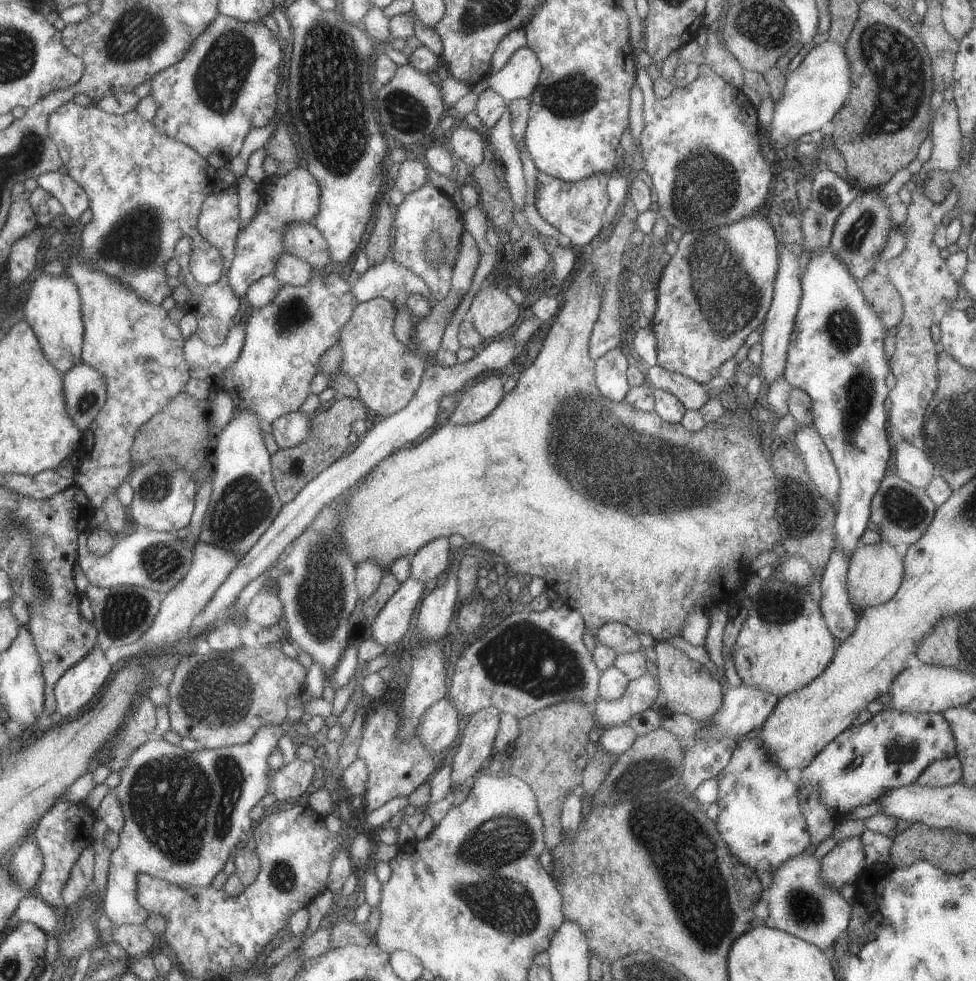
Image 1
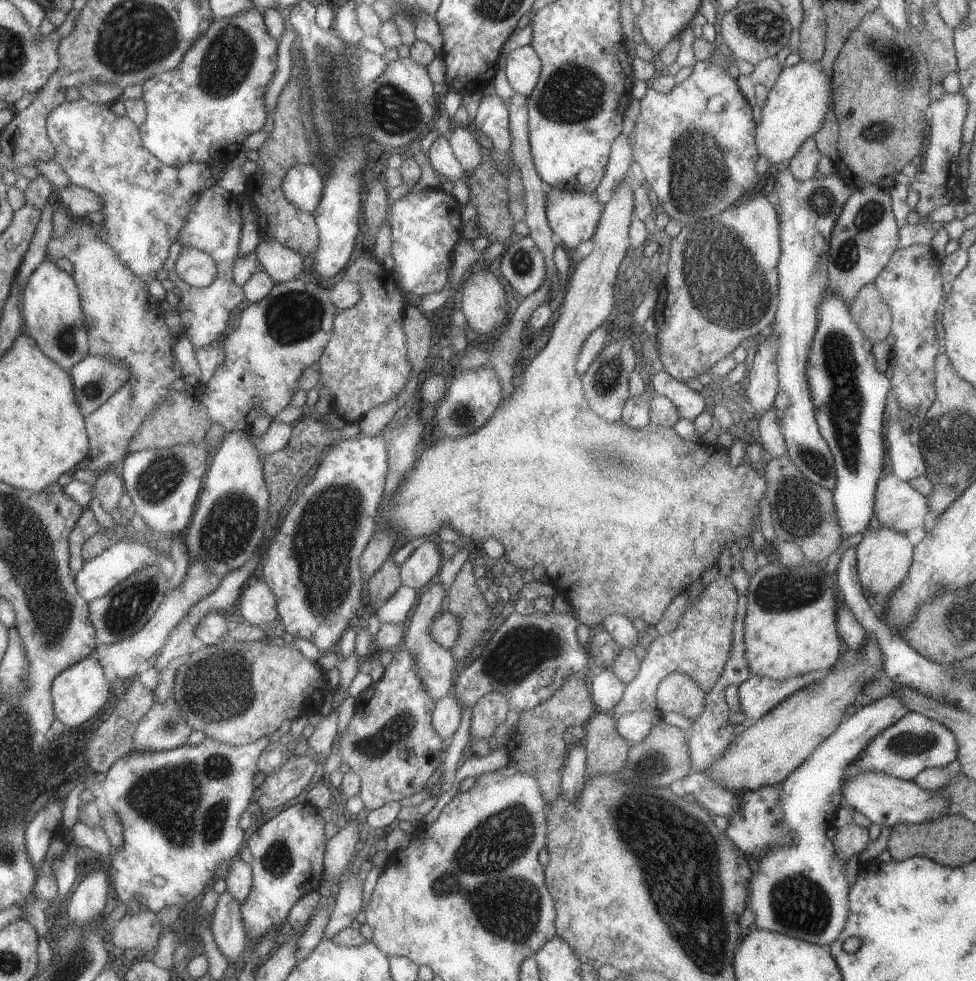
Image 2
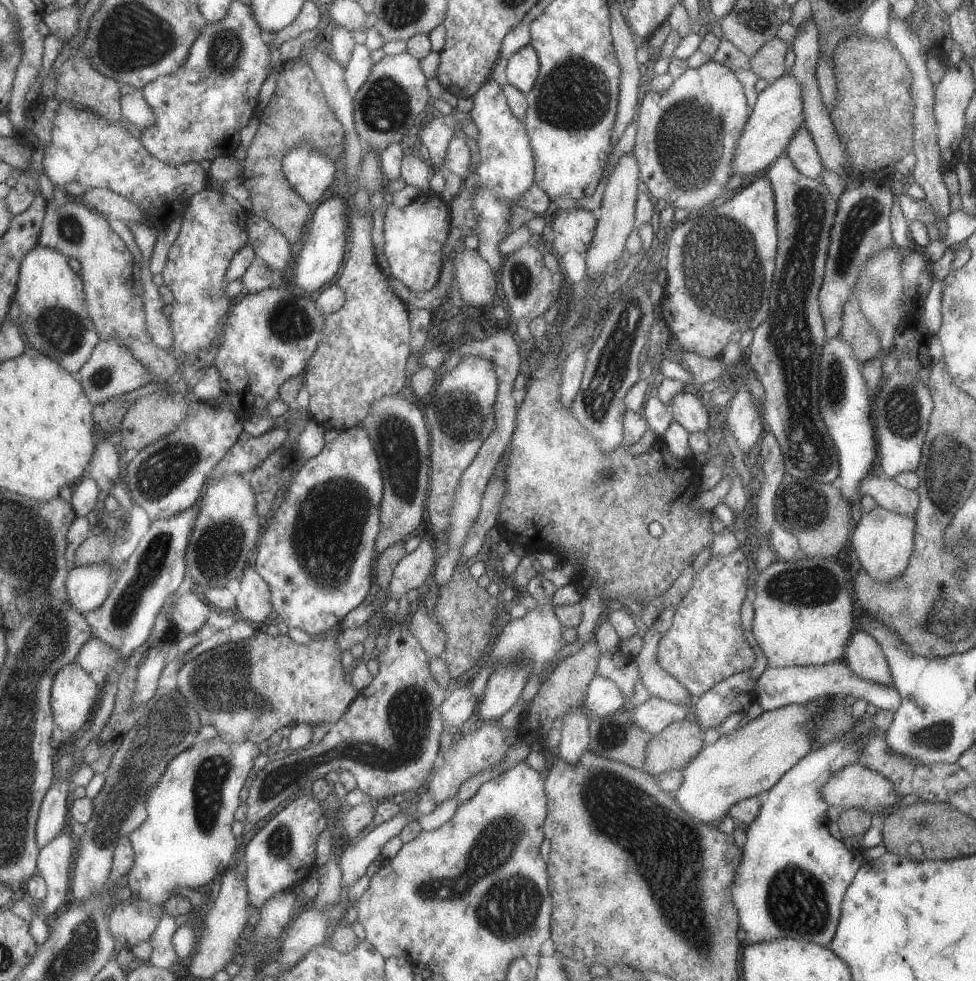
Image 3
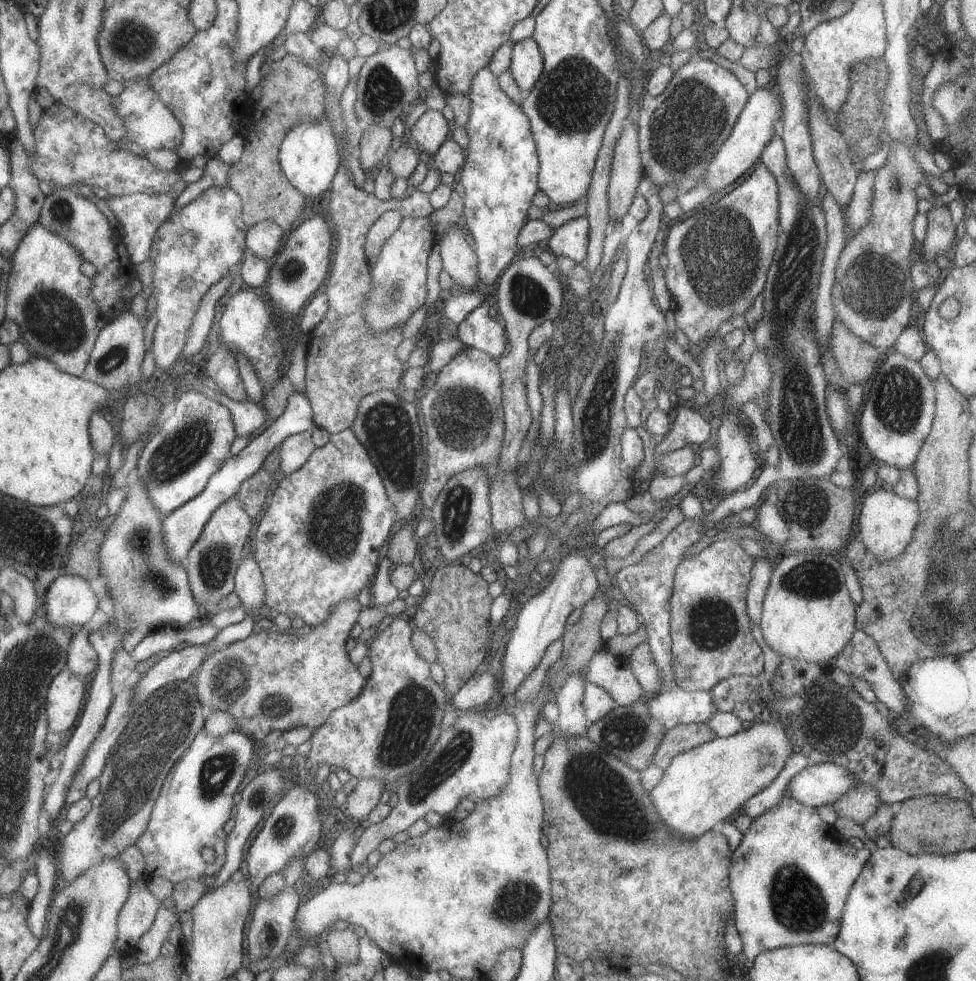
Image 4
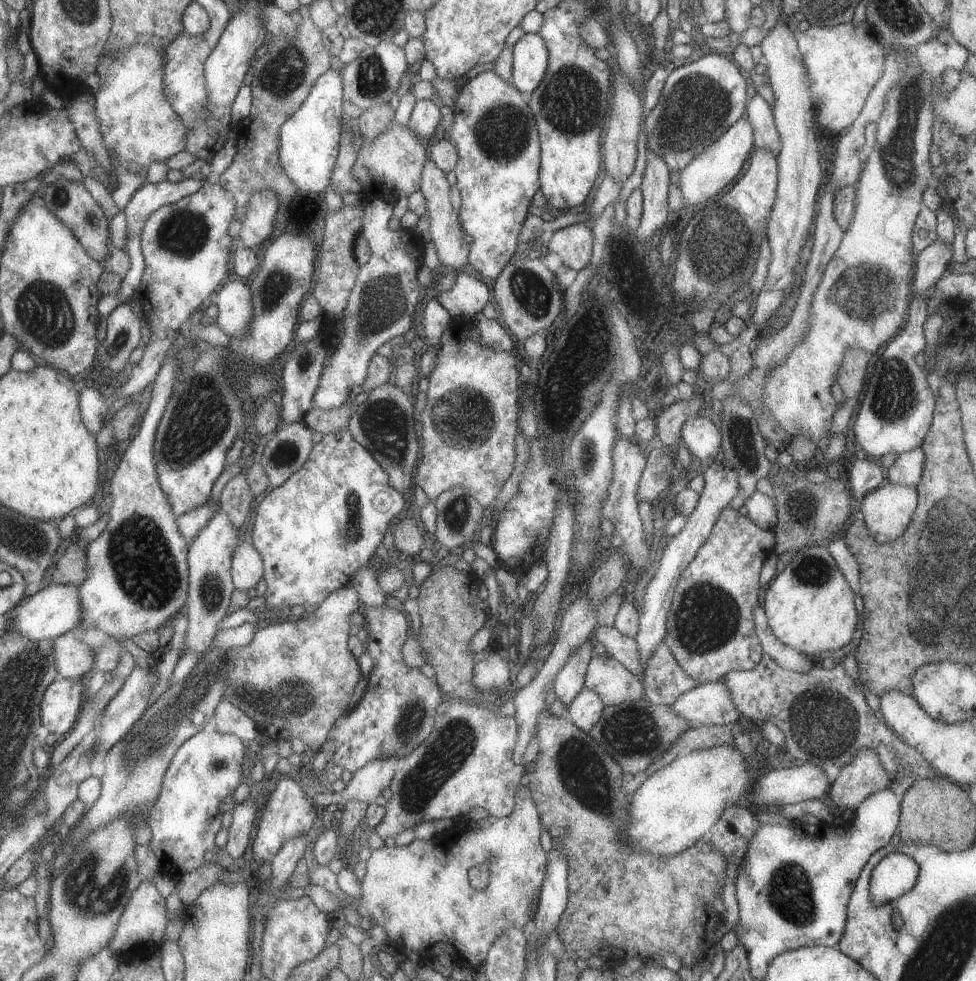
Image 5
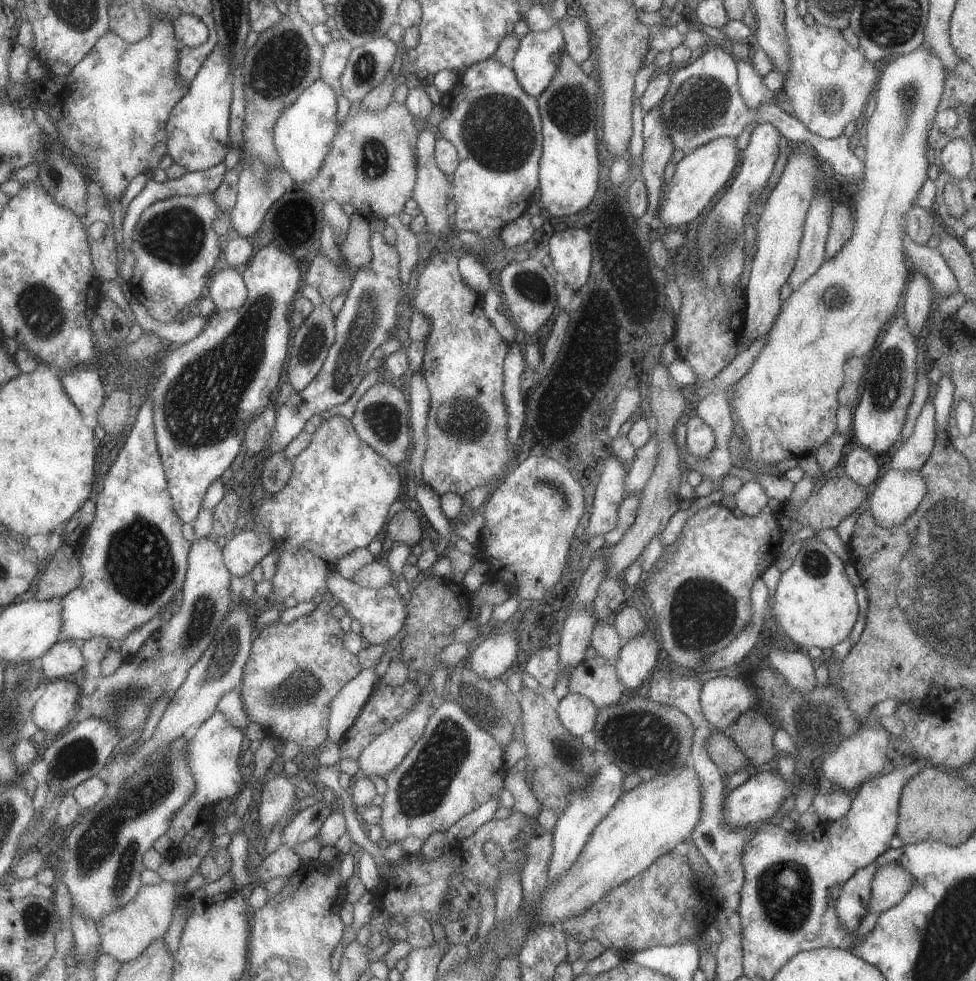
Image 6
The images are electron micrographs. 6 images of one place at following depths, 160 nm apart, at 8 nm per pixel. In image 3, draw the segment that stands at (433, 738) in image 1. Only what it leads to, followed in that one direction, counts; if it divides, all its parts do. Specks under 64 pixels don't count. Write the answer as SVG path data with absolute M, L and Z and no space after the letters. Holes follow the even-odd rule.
M460 686L449 694L446 700L438 706L438 711L442 715L443 724L447 725L450 730L456 731L475 710L475 704L479 698L471 696L469 686Z

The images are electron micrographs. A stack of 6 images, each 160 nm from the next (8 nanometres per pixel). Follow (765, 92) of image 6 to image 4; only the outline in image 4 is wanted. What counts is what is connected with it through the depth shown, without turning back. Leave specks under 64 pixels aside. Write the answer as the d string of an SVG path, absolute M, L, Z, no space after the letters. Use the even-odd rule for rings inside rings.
M777 128L761 151L759 160L776 180L779 233L762 290L762 317L751 331L755 348L762 351L772 370L766 421L773 444L778 449L779 464L776 468L781 481L811 477L821 479L836 471L835 466L843 456L827 418L825 395L828 386L812 324L812 304L827 238L826 220L820 200L806 197L790 175L779 132Z

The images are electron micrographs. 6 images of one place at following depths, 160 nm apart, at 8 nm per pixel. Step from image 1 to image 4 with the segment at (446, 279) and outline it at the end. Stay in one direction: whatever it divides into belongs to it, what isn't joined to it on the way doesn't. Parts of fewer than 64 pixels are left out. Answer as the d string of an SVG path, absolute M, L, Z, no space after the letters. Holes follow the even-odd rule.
M406 216L399 230L387 240L380 259L372 267L374 293L364 311L370 327L383 332L403 325L425 301L425 270L433 244L434 222L429 217Z

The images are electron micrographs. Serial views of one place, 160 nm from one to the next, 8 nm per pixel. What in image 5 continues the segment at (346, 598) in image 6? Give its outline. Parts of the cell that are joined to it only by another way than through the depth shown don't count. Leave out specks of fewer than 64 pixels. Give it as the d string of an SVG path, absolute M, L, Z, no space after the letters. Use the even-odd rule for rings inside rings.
M389 606L381 608L363 607L368 620L367 651L373 658L373 668L368 678L365 696L356 707L339 717L328 740L334 741L336 765L357 772L377 758L401 756L404 760L415 751L434 726L435 708L441 702L441 692L433 680L429 680L417 667L407 666L404 646L407 642L407 621L405 611L398 612Z

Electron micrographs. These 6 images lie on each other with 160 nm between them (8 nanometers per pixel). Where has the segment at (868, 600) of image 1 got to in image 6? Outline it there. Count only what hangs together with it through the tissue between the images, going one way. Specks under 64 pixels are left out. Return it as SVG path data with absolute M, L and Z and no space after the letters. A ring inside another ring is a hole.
M888 469L869 494L868 511L881 529L890 529L911 516L926 488L918 471Z

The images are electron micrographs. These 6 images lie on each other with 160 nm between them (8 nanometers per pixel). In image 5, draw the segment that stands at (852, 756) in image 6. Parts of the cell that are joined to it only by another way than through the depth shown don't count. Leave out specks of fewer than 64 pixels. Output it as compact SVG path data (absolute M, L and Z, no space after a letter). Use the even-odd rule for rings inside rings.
M861 749L849 764L842 766L837 777L830 783L829 798L837 811L841 812L847 808L853 811L864 798L887 789L888 783L888 774L876 754L869 749Z

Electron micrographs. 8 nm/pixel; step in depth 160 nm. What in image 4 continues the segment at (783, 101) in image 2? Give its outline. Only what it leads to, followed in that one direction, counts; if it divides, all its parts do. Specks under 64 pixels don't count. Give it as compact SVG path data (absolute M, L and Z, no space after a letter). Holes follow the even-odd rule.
M772 85L756 88L747 98L729 136L707 165L704 182L701 186L711 188L712 192L716 192L756 166L760 160L761 151L767 146L778 125L781 124L781 110L780 98Z

